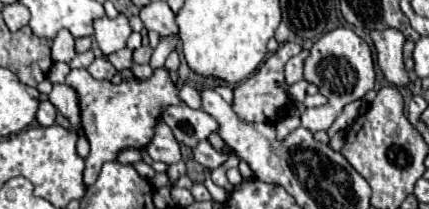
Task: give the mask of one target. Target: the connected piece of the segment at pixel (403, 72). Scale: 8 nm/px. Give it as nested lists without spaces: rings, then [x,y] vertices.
[[[387,29],[387,31],[373,31],[371,33],[375,51],[377,51],[377,63],[381,71],[385,73],[387,81],[393,87],[407,87],[409,85],[409,75],[403,63],[403,43],[405,37],[397,29]]]

